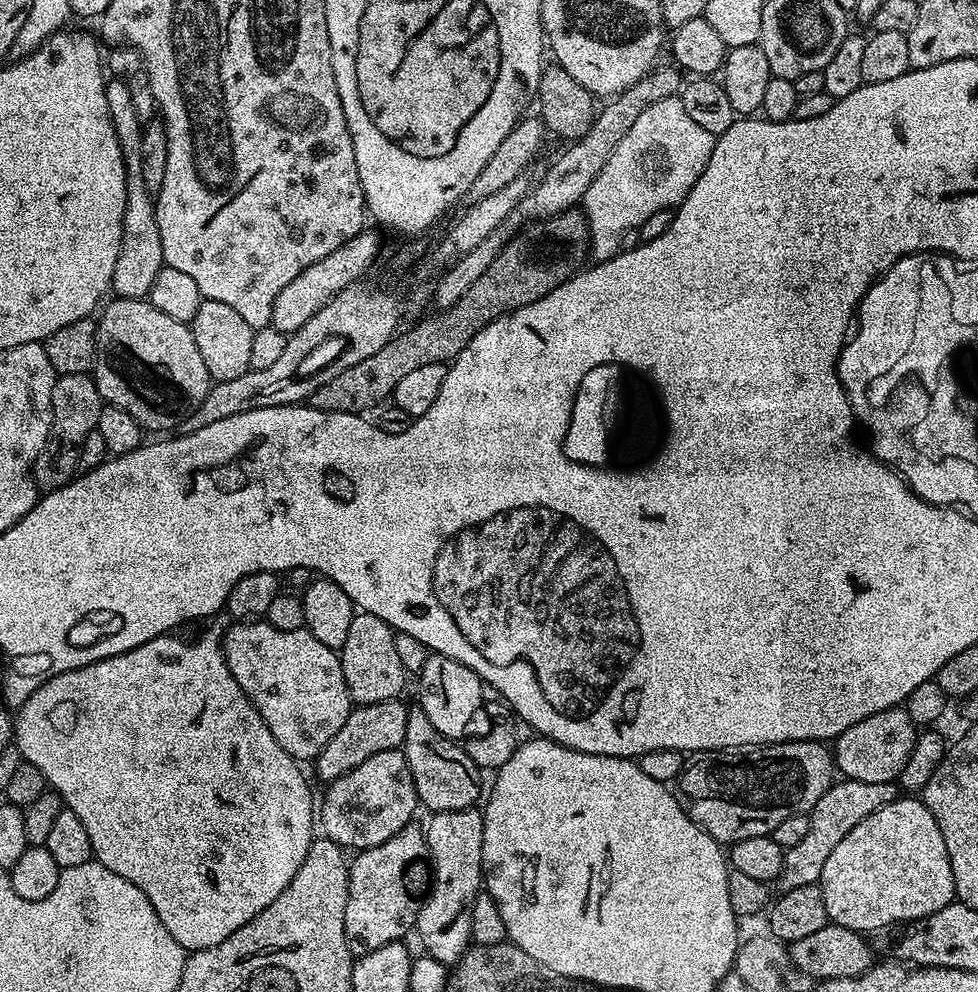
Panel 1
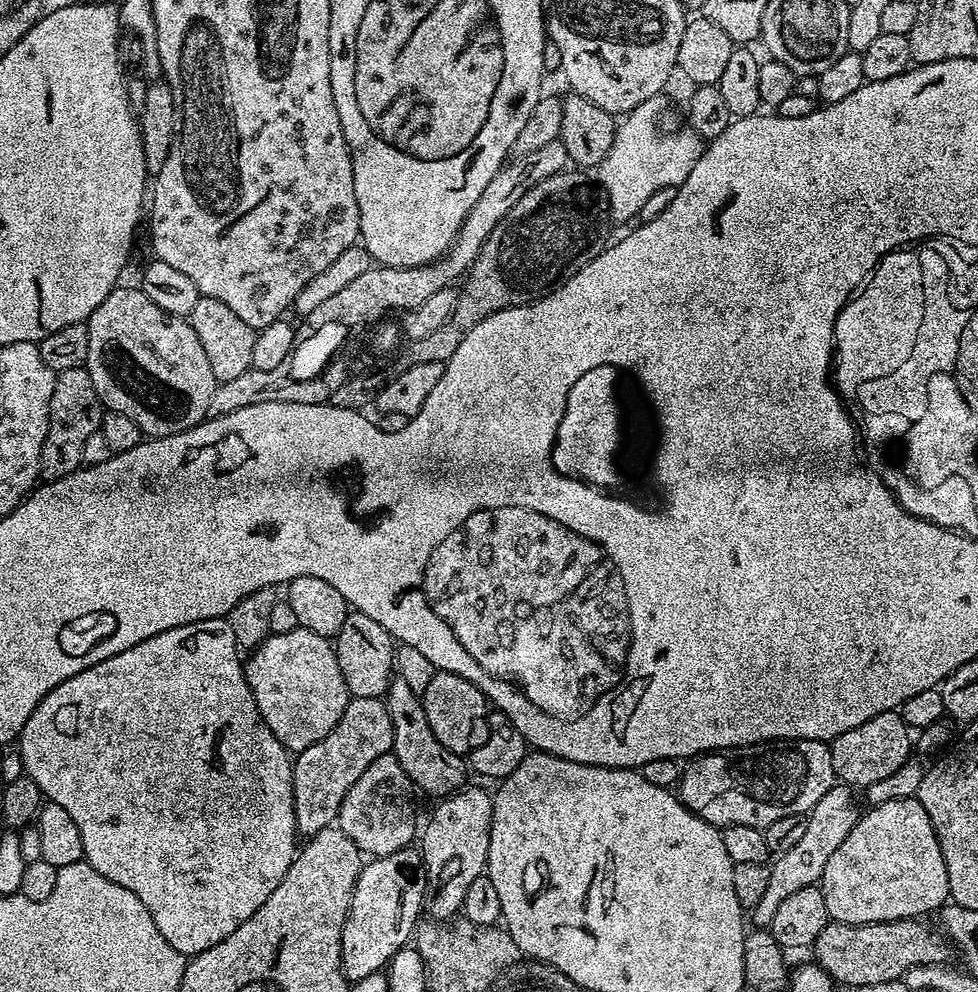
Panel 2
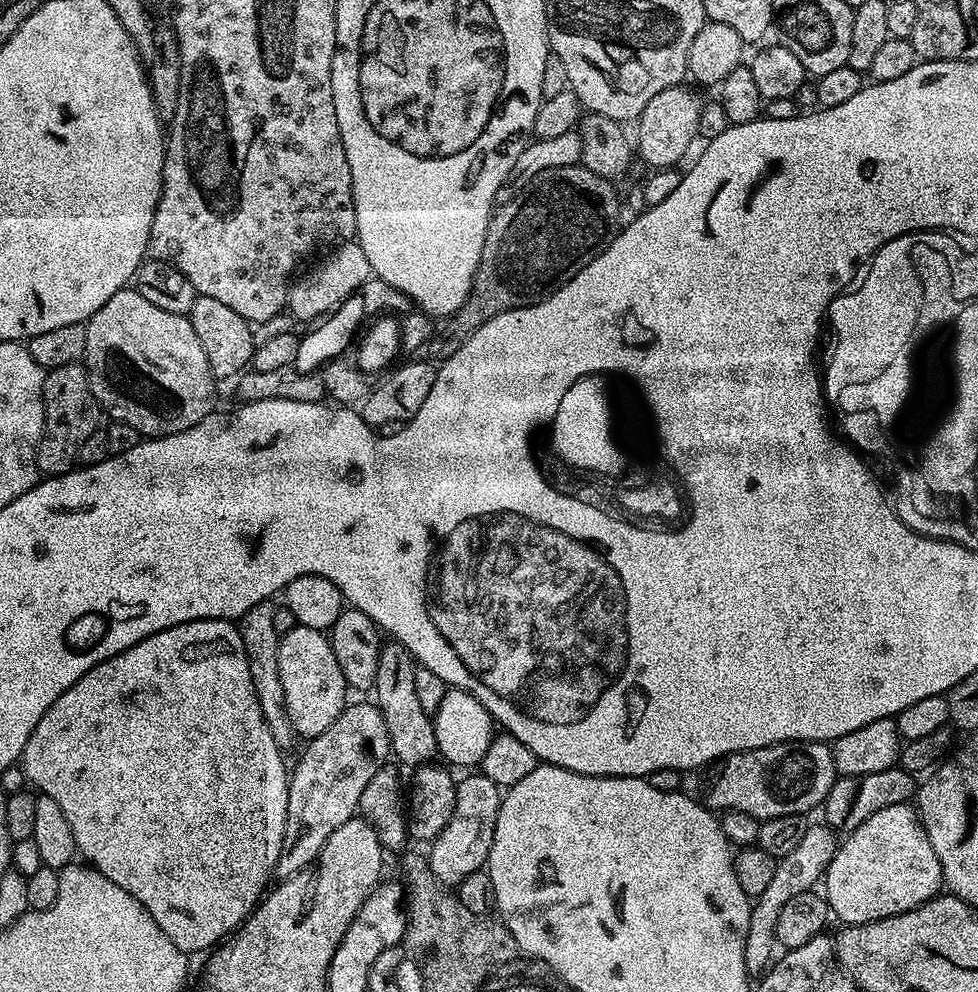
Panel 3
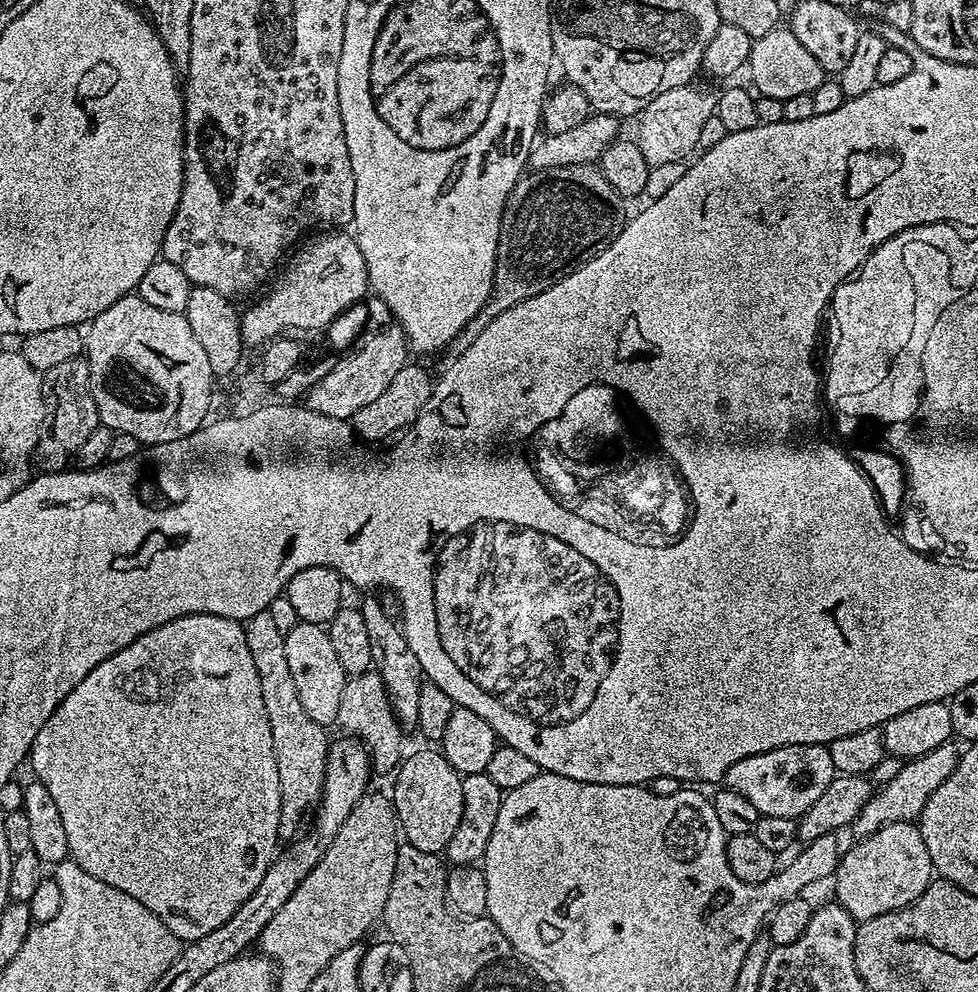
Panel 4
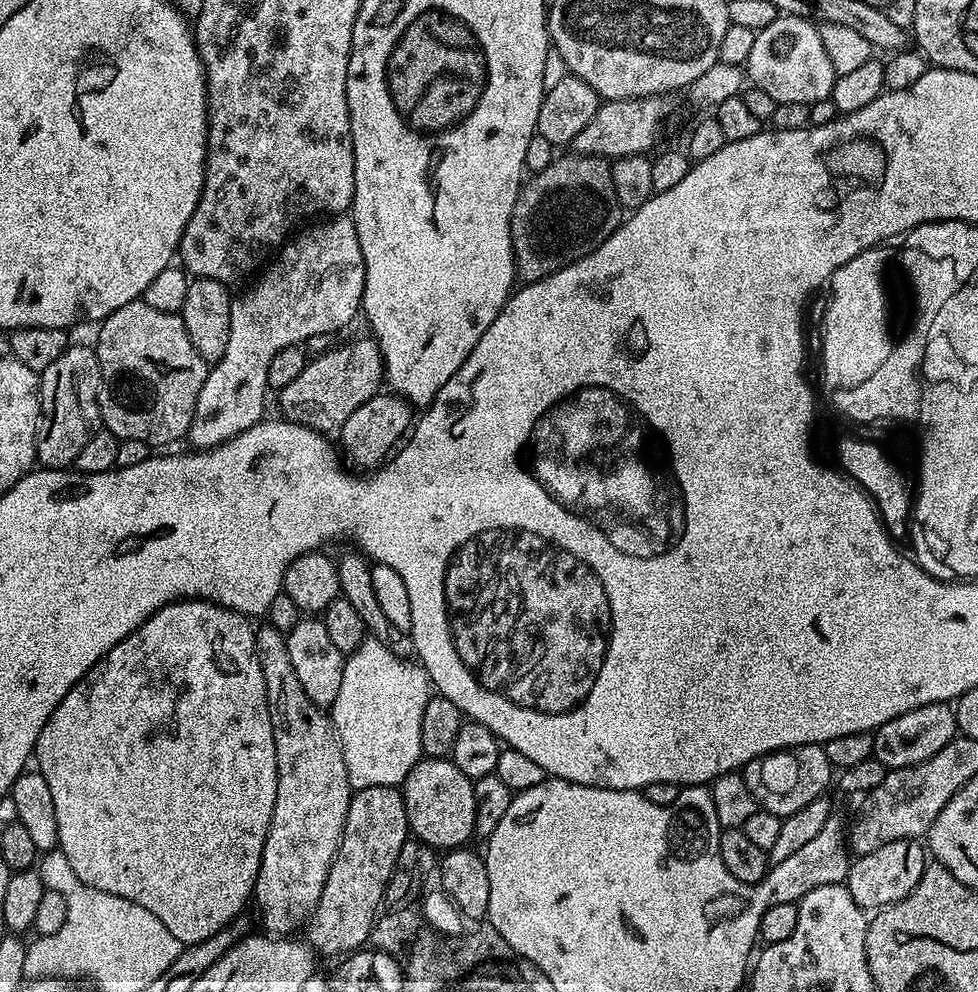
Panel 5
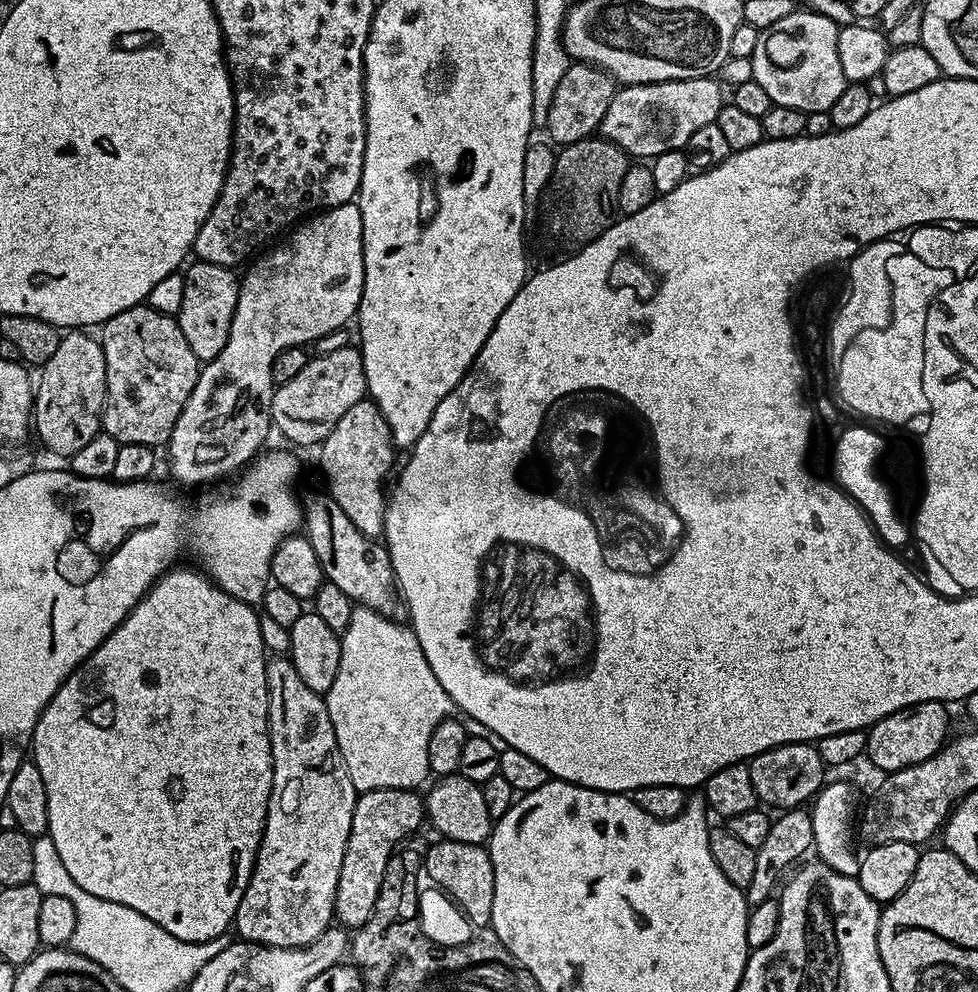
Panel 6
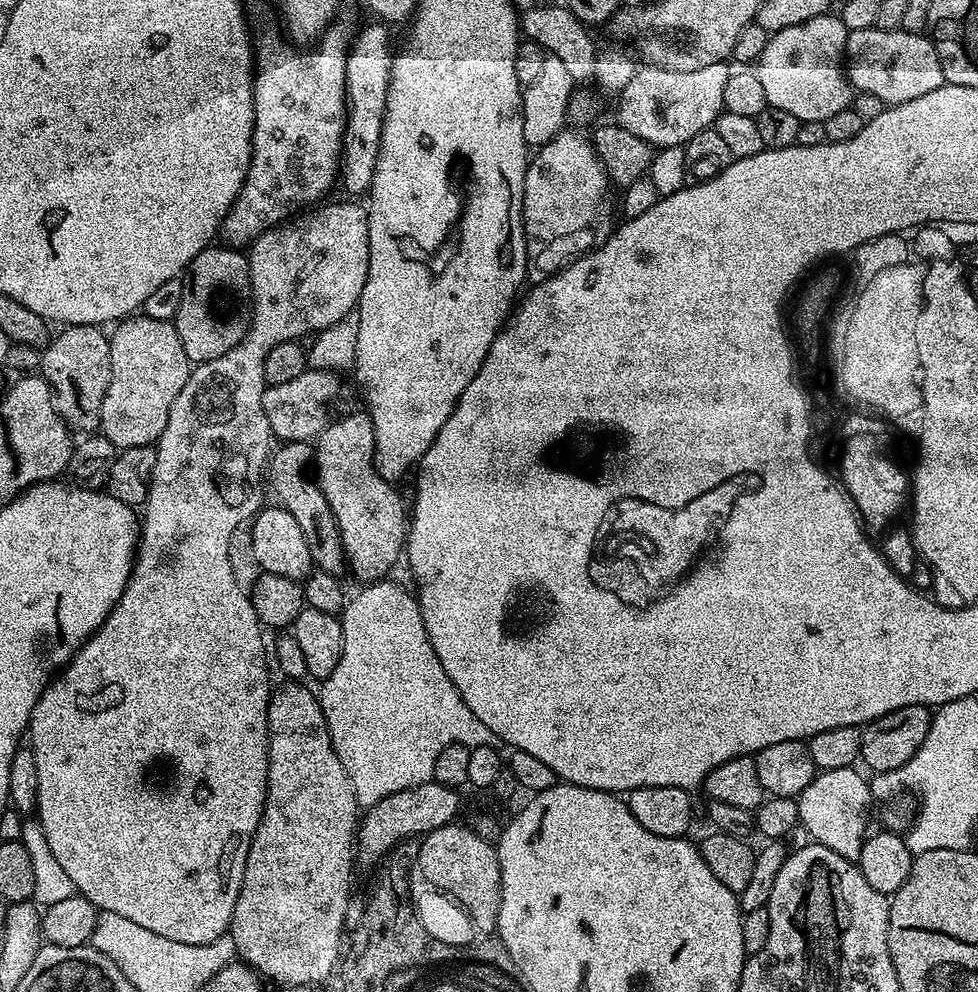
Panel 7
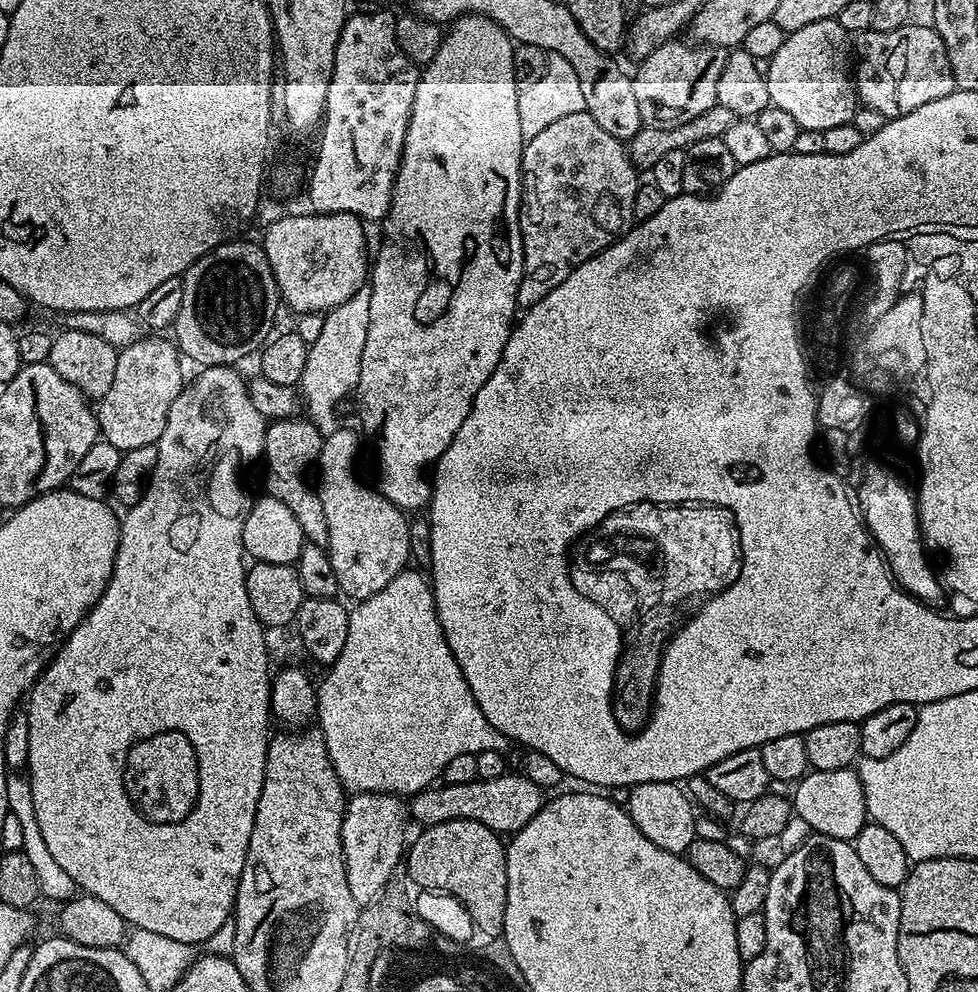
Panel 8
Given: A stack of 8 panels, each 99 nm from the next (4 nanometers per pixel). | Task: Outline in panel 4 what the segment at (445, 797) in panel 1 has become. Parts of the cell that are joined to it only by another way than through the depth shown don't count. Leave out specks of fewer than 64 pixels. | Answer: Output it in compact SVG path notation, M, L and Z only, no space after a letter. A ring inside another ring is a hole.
M368 594L364 601L358 604L362 618L366 618L366 635L370 638L370 654L372 655L372 668L382 678L384 689L392 712L405 729L416 728L418 722L418 690L426 683L422 666L410 650L410 642L406 642L403 627L388 617L388 612L375 600L375 595Z

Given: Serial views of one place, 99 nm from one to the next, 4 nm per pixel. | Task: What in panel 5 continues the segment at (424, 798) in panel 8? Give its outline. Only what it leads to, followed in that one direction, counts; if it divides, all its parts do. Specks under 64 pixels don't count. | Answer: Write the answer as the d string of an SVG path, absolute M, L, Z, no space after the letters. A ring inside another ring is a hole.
M370 786L353 791L352 801L346 814L346 826L336 856L332 859L326 886L322 886L318 906L306 924L307 943L317 953L325 952L328 956L334 955L335 952L347 954L363 949L369 943L372 926L376 923L378 913L381 911L380 904L385 903L384 891L390 882L394 866L398 862L398 854L404 851L409 840L410 831L404 805L404 793L399 787Z

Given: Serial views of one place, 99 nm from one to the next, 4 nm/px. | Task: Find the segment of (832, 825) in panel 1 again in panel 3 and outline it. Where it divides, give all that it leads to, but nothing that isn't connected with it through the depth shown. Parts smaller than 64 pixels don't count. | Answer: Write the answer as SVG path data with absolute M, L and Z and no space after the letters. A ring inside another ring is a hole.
M814 822L808 826L805 837L798 842L797 849L777 861L773 881L755 899L751 910L746 949L743 954L743 957L746 958L746 970L749 974L763 973L773 963L774 955L772 956L772 954L777 947L776 928L779 911L795 895L811 891L821 881L837 847L838 840L835 831L823 823L817 822L815 824Z

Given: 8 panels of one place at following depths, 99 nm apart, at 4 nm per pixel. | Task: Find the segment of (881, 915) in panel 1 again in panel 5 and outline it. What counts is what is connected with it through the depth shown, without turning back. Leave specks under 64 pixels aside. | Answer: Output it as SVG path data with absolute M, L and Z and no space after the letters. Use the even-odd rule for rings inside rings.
M919 839L886 842L874 854L856 856L848 869L846 887L854 902L865 910L879 910L906 898L918 886L926 867L926 848Z

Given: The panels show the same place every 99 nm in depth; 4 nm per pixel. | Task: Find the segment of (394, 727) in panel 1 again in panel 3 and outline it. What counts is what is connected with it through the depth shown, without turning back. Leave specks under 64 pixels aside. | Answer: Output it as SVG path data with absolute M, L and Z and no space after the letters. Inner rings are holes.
M372 702L349 703L331 726L303 746L304 753L288 777L286 826L275 871L280 878L298 874L316 863L330 834L334 834L342 822L357 815L362 792L374 774L385 767L387 760L384 759L390 756L386 722Z

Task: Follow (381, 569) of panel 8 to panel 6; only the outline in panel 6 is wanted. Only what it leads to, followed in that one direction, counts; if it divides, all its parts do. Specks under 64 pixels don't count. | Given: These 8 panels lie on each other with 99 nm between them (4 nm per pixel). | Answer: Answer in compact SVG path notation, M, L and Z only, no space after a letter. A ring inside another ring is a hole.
M365 398L360 400L342 418L338 426L319 445L320 468L324 471L324 480L328 483L327 495L342 506L346 518L362 530L369 538L376 538L384 531L384 510L386 507L386 488L384 492L384 475L392 464L394 445L388 434L386 418L378 406Z

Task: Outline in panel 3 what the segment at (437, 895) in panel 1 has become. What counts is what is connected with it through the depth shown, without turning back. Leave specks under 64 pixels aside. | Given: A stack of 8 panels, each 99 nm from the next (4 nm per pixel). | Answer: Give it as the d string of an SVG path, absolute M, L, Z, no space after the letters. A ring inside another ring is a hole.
M472 772L457 781L455 808L450 820L430 844L430 858L426 860L435 878L442 884L455 886L467 874L481 871L486 865L493 845L498 810L503 800L501 789L481 772Z

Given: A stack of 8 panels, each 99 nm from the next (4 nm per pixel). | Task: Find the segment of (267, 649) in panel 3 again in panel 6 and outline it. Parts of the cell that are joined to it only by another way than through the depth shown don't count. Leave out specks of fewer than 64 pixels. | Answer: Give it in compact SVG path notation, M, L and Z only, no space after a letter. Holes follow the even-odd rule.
M287 655L271 657L266 666L266 686L268 687L268 737L272 743L272 793L270 794L270 802L268 803L268 813L266 814L266 822L264 823L264 833L262 834L262 842L258 846L258 854L256 861L252 867L252 877L246 886L246 894L242 894L242 902L238 902L238 910L236 911L236 919L234 921L234 932L237 932L241 941L250 944L265 944L271 948L305 948L308 944L320 939L321 934L333 923L336 914L336 895L338 894L338 882L342 874L342 858L346 854L346 842L350 838L350 822L354 822L354 806L356 805L356 797L358 795L354 782L350 782L350 774L346 770L346 762L342 758L342 754L338 750L338 738L334 738L334 726L330 722L330 714L328 713L328 705L325 697L319 692L310 690L310 686L306 686L306 682L302 682L302 677L298 675L298 670L294 670L291 659Z

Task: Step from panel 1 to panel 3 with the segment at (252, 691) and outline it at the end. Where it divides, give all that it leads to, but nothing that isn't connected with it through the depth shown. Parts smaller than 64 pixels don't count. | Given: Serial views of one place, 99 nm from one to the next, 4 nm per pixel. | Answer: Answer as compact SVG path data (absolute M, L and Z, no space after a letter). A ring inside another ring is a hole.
M301 624L280 638L278 678L282 678L286 714L297 737L305 741L312 740L331 726L350 700L350 689L342 674L342 666L338 666L338 658L334 658L331 639L325 633Z

